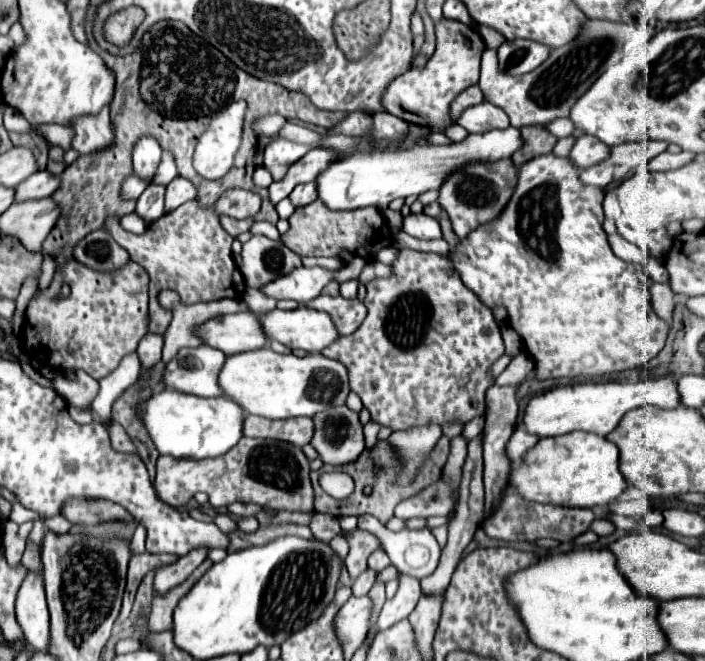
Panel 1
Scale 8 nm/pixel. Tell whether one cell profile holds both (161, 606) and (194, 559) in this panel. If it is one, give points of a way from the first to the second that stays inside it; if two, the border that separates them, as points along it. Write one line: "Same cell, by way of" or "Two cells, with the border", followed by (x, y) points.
Two cells, with the border (153, 594), (161, 596), (169, 594), (170, 591), (185, 583), (186, 579), (189, 579), (190, 575), (193, 575), (193, 572), (207, 558)

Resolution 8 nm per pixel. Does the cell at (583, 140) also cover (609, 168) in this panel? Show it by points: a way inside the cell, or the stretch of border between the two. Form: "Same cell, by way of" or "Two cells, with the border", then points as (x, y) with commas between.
Two cells, with the border (579, 170), (582, 170), (583, 168), (593, 167), (595, 164), (601, 163), (609, 155), (611, 148)

